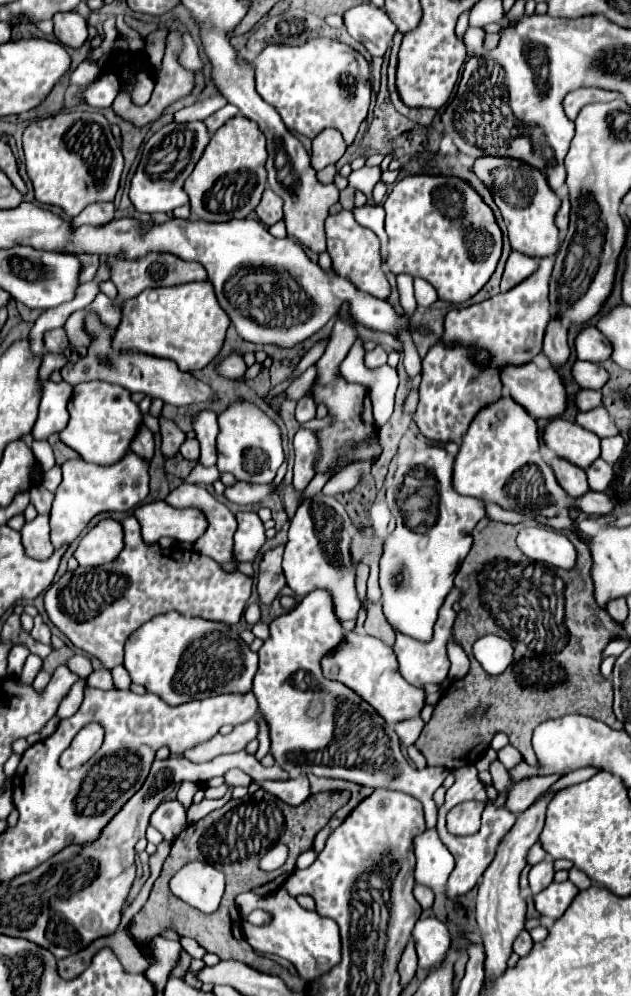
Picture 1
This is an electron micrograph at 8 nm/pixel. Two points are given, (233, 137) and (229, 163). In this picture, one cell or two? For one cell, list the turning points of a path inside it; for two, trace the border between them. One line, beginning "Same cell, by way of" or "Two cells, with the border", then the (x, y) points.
Same cell, by way of (228, 150)

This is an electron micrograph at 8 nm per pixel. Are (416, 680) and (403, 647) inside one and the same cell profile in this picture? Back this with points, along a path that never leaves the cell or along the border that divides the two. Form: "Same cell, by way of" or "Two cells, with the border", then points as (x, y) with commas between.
Same cell, by way of (412, 664)

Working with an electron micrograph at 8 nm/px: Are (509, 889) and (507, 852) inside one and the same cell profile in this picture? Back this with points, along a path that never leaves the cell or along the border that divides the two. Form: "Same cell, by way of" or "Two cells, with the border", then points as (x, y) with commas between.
Same cell, by way of (496, 877)

